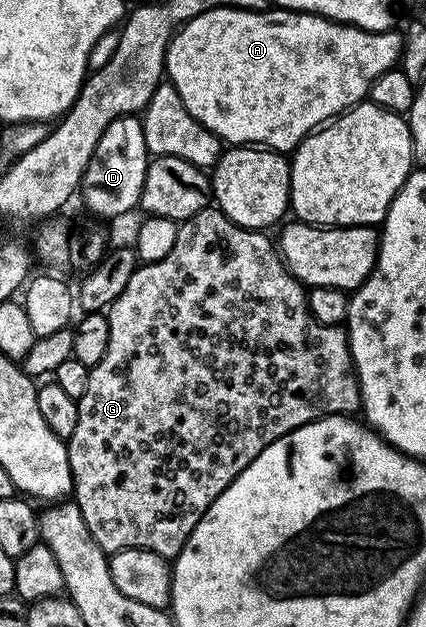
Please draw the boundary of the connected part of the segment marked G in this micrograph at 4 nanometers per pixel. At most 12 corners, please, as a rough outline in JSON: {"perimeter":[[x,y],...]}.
{"perimeter":[[178,224],[67,439],[106,555],[175,559],[353,415],[348,332],[255,229]]}

